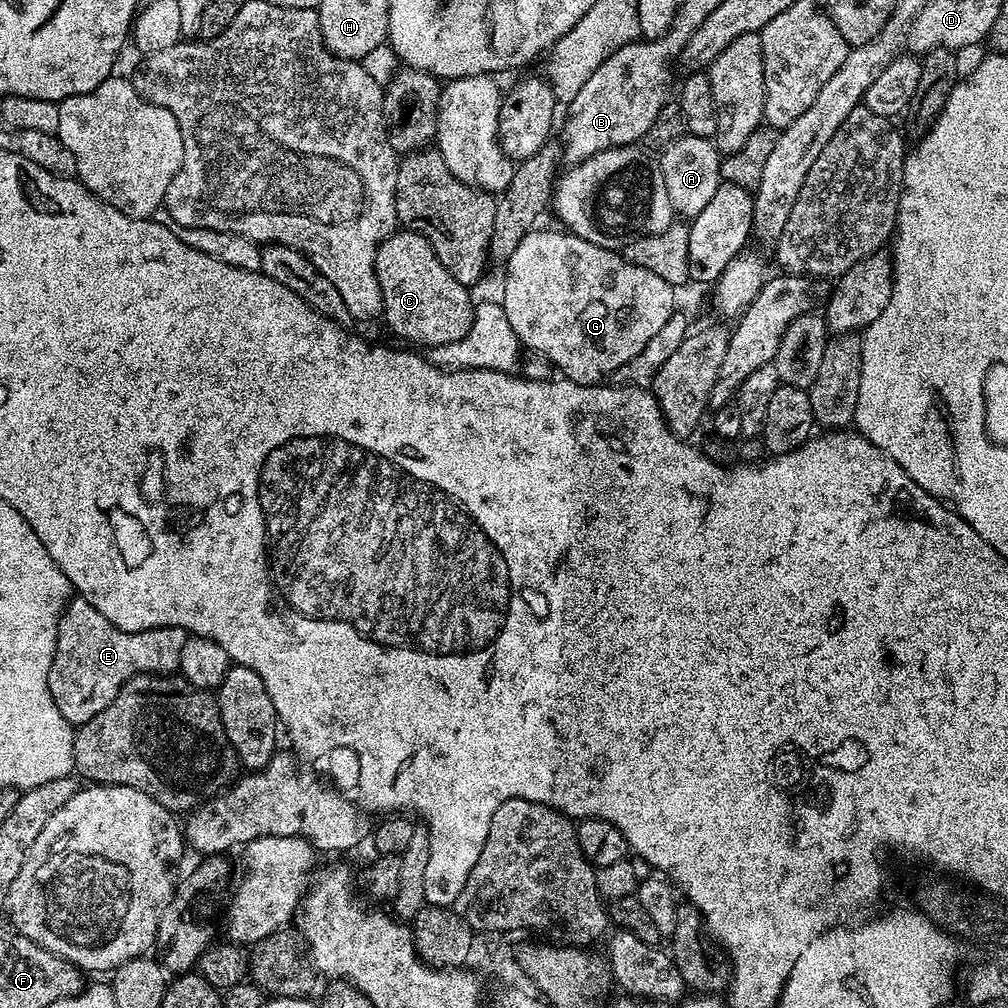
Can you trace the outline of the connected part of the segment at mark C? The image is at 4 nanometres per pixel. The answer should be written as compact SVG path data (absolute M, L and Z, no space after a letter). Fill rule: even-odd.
M397 230L383 240L376 251L376 273L384 303L382 320L394 335L409 340L409 345L437 348L458 342L470 330L474 311L471 291L438 262L438 254L422 233Z

